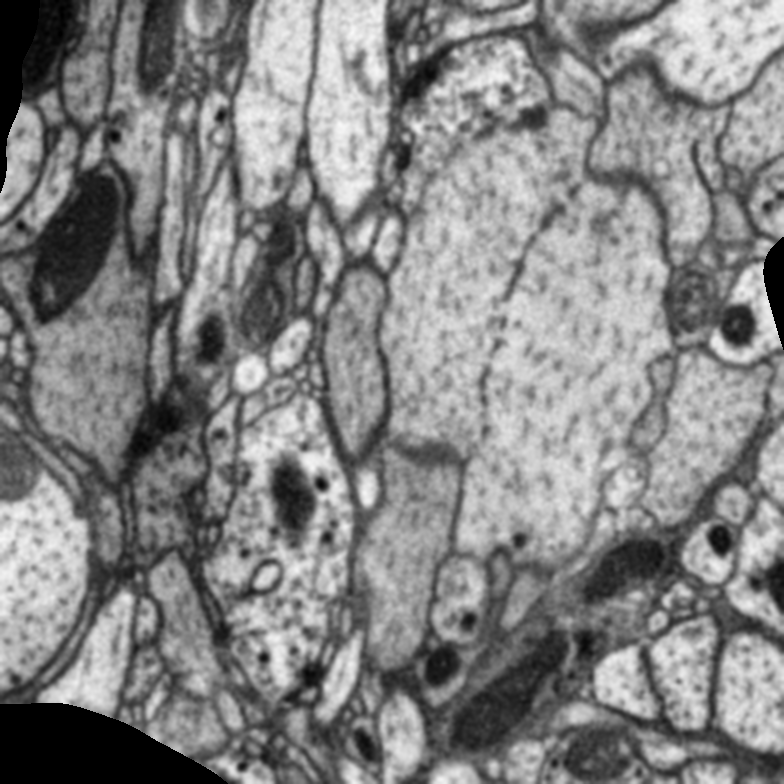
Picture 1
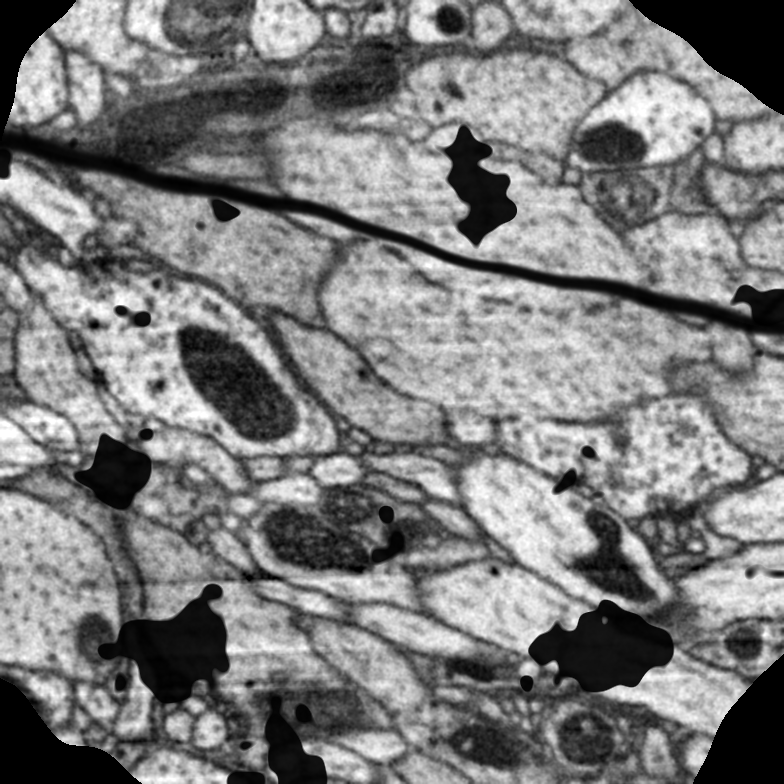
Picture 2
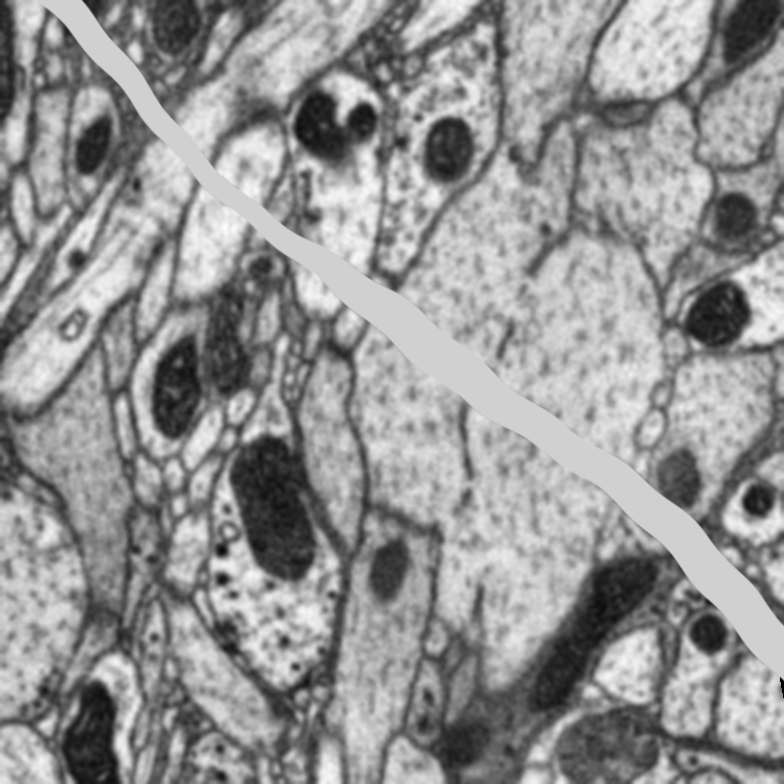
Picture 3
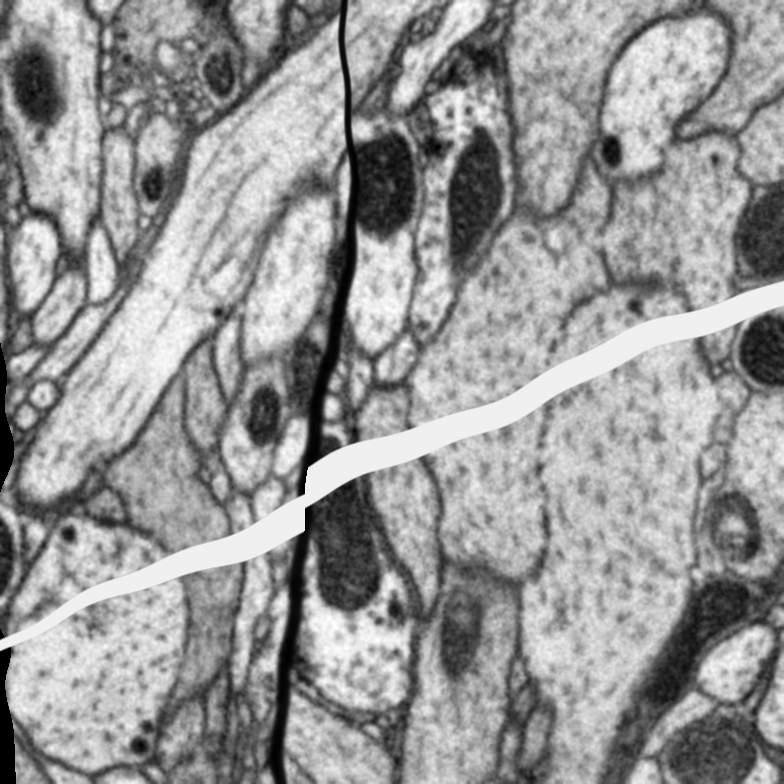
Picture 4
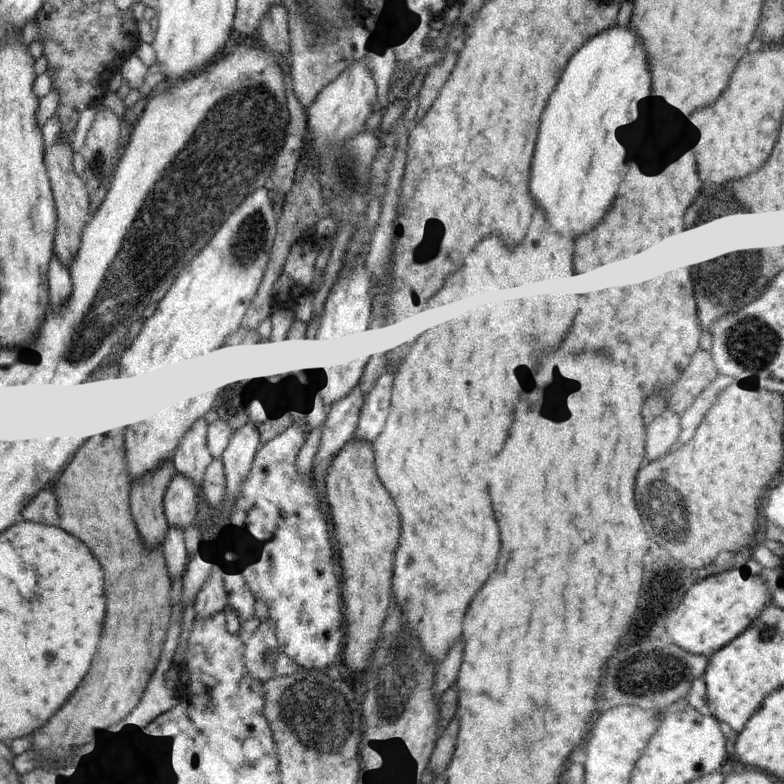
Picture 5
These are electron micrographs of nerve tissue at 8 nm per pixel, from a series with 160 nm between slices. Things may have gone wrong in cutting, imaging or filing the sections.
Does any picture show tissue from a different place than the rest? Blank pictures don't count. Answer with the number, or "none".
none

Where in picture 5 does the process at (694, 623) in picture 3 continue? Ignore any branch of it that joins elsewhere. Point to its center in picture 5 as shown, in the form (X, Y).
(774, 651)

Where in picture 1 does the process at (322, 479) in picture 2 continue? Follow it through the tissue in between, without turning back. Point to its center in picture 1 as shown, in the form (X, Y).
(289, 350)

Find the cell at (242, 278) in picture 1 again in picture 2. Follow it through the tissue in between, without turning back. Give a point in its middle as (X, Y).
(450, 551)

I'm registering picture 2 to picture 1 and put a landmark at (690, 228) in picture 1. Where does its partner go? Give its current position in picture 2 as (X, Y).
(683, 243)

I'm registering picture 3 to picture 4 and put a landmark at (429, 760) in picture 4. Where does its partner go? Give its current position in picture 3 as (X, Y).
(345, 729)

